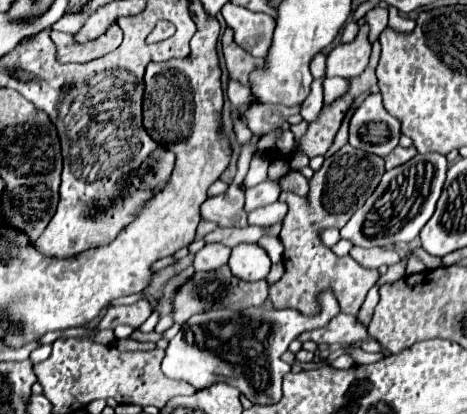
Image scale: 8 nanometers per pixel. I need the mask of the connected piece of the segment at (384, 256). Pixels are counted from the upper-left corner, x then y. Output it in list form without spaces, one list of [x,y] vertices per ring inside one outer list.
[[[352,248],[350,256],[360,262],[364,268],[380,268],[382,264],[392,266],[400,262],[400,256],[394,250],[384,250],[384,248]]]

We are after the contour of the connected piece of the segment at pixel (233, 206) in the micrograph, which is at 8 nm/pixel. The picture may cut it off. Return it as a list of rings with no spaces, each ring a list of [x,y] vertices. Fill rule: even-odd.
[[[232,184],[224,194],[218,194],[218,196],[208,196],[202,206],[200,206],[200,214],[204,220],[208,222],[218,222],[220,226],[246,226],[246,212],[242,210],[244,206],[244,192]]]

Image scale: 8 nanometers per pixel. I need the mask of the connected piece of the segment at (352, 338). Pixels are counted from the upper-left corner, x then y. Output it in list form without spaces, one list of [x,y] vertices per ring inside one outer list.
[[[338,314],[326,326],[300,334],[300,340],[302,342],[314,340],[316,344],[342,342],[342,346],[354,346],[354,344],[358,344],[362,340],[368,340],[368,330],[356,316]]]

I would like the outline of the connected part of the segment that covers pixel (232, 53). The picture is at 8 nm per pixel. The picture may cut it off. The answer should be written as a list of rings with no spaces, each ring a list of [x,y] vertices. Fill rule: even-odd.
[[[224,30],[222,34],[222,48],[224,48],[224,58],[226,58],[226,66],[230,72],[232,80],[238,80],[240,84],[248,84],[248,74],[260,66],[260,58],[250,56],[246,50],[240,50],[240,46],[236,46],[236,42],[232,40],[232,30]]]

